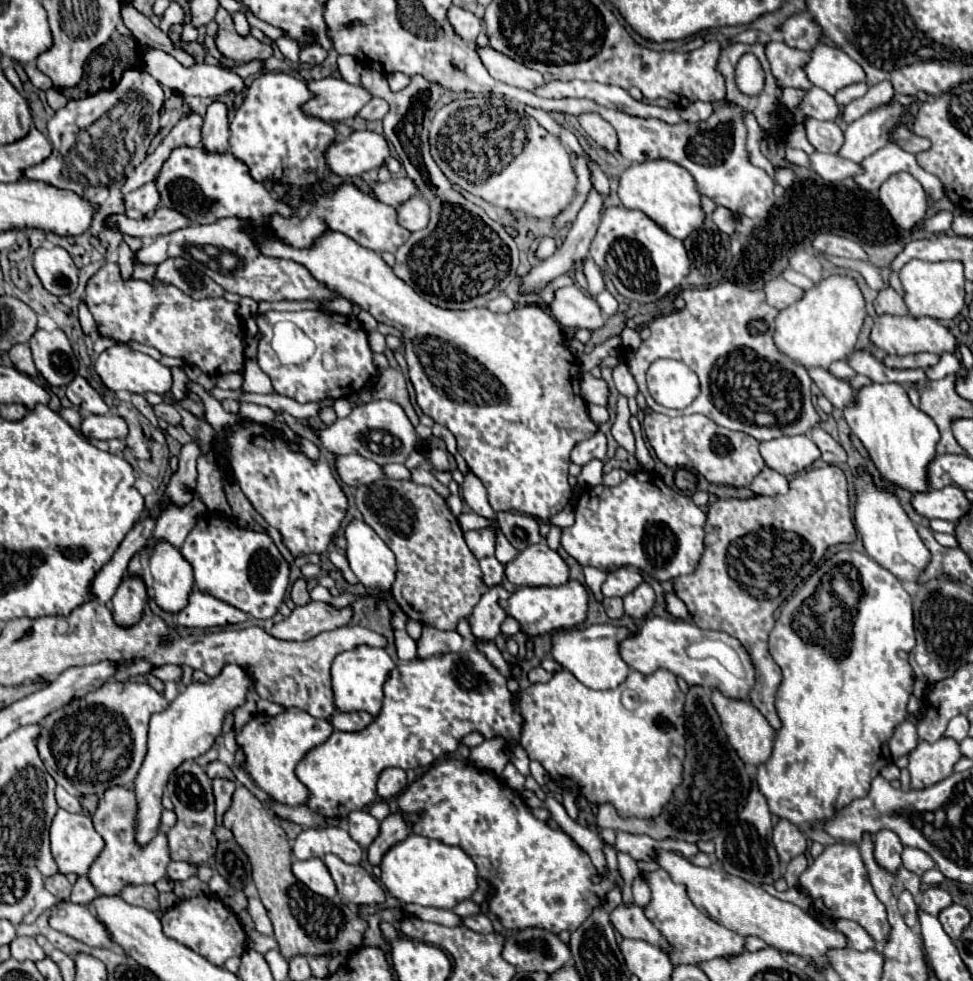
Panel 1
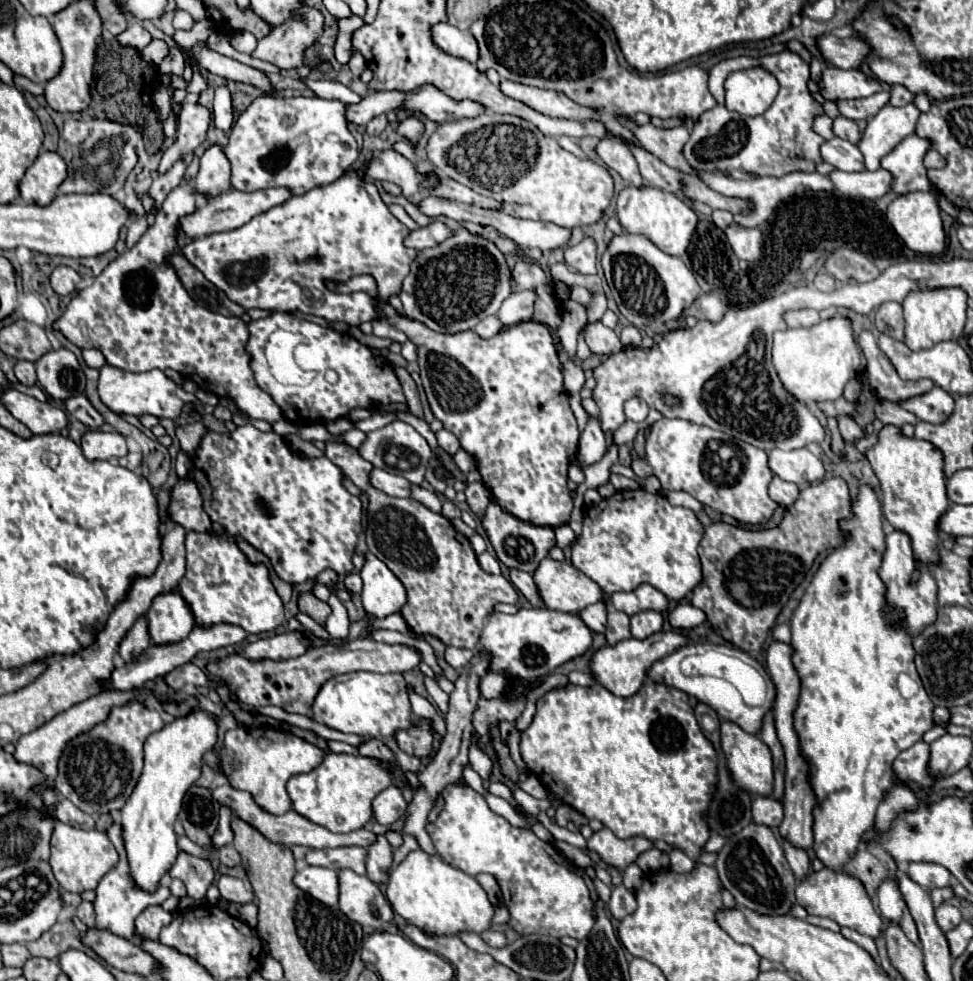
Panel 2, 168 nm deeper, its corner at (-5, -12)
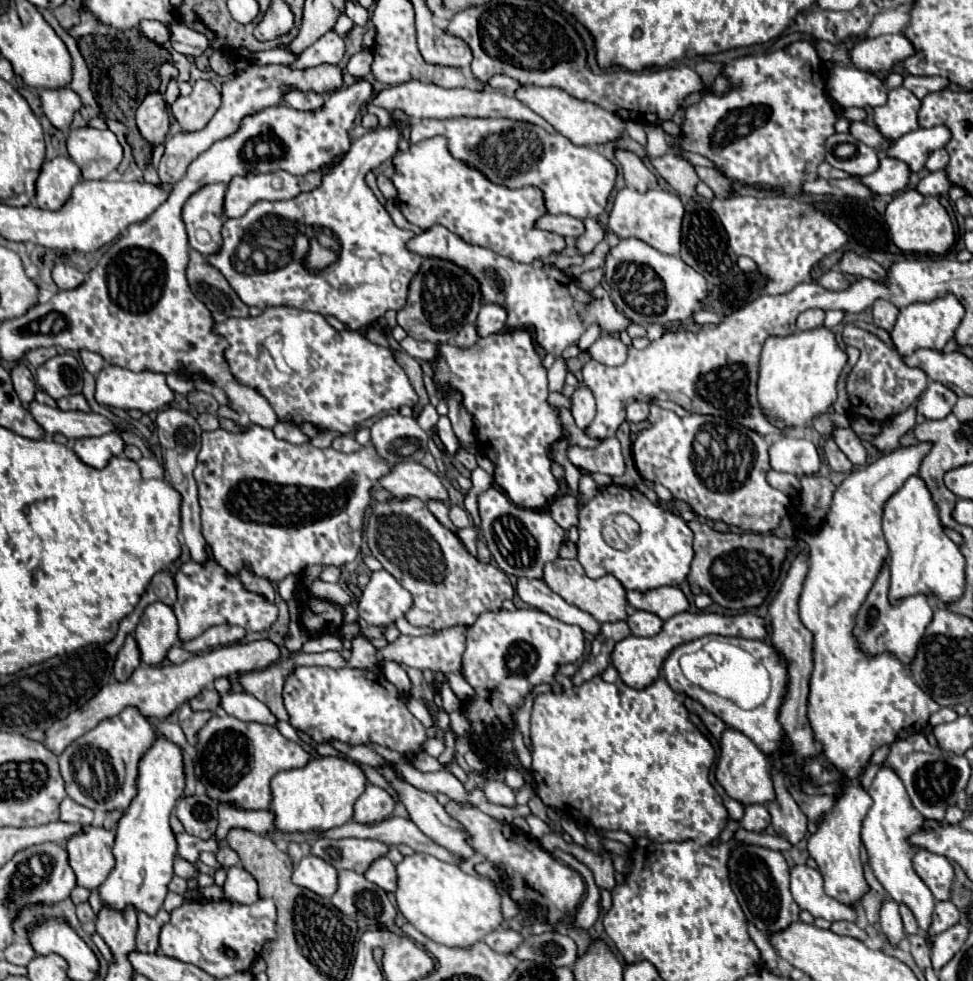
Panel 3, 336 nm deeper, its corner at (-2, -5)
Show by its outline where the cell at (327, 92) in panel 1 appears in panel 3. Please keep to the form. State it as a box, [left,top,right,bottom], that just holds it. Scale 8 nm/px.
[372,79,556,133]

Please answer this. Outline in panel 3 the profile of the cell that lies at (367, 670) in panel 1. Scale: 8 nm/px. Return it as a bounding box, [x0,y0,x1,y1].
[284,667,426,757]

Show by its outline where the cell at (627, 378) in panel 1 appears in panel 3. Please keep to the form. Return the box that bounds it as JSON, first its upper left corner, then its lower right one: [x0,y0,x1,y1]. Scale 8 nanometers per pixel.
[626,401,648,423]

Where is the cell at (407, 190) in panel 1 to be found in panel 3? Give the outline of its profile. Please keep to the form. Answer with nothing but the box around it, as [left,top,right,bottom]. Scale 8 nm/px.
[536,215,584,237]

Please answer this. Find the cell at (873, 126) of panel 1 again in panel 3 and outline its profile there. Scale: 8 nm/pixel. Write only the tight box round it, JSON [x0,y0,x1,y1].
[874,87,920,141]

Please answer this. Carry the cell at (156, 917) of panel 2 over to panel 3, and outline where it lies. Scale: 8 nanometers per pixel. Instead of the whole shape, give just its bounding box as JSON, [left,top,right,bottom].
[136,909,170,953]

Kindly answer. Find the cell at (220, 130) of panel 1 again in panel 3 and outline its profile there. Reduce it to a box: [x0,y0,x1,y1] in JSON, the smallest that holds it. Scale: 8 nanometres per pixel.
[182,183,226,255]

